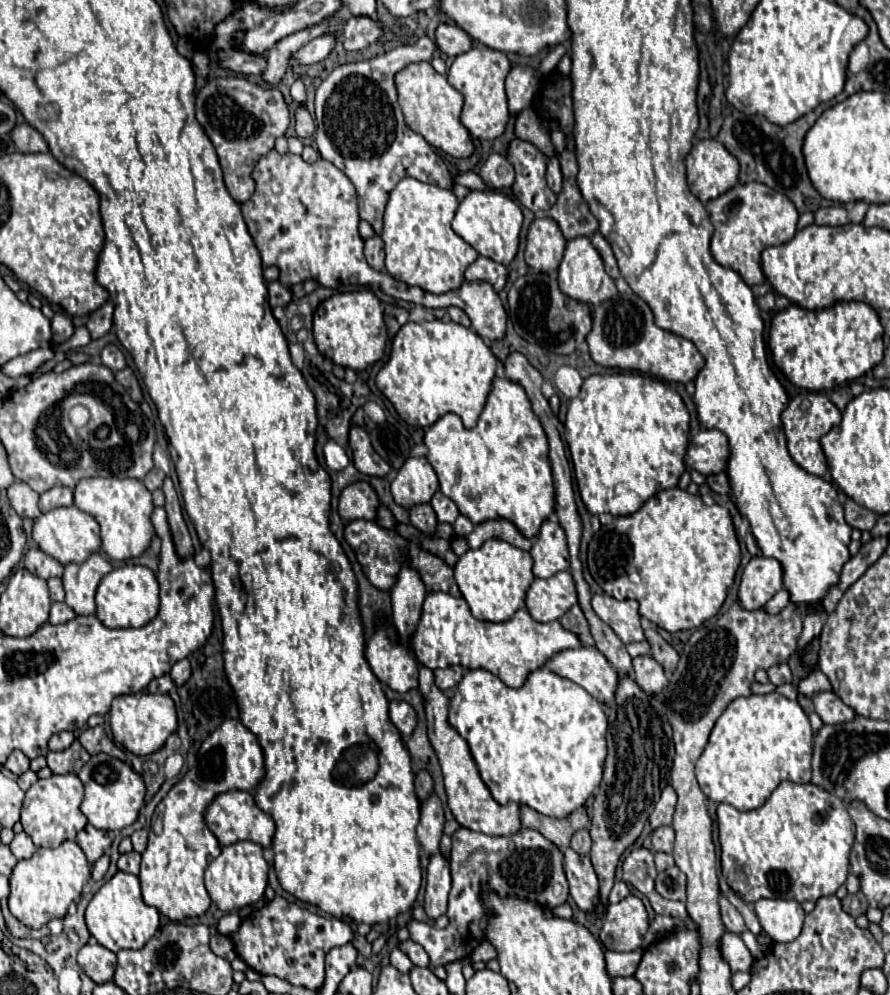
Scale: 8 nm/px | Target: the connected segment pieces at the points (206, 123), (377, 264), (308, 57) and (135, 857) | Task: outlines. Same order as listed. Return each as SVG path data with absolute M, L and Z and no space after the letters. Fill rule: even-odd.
M241 77L209 79L197 93L197 121L219 155L223 181L229 195L237 203L247 201L255 189L251 171L257 165L257 159L273 149L275 139L289 127L289 109L281 91L275 87L253 85Z
M371 237L365 241L365 259L367 263L375 269L375 271L383 271L383 259L385 259L385 253L383 253L383 241L381 237Z
M325 33L321 37L315 37L305 47L301 47L295 55L291 65L313 65L329 57L329 53L335 49L337 37L333 33Z
M131 851L131 853L125 853L119 857L119 863L117 867L121 871L127 871L127 873L133 873L133 875L139 875L141 864L141 854L137 851Z

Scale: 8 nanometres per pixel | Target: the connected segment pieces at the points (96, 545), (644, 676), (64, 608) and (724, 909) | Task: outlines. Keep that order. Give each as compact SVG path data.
M59 507L43 513L39 519L35 519L33 525L33 539L47 555L57 559L61 565L67 563L83 563L89 555L97 553L101 549L101 537L99 537L99 523L85 511L73 507Z
M649 655L635 657L633 659L633 669L635 669L635 681L645 693L657 695L665 689L667 677L663 673L663 667L653 657L649 657Z
M53 603L51 611L49 611L49 623L53 625L61 625L67 623L75 617L75 611L67 605L67 603Z
M719 895L719 907L721 907L721 921L723 921L723 925L727 927L727 931L739 935L741 931L747 929L745 923L743 923L741 913L727 901L725 895Z

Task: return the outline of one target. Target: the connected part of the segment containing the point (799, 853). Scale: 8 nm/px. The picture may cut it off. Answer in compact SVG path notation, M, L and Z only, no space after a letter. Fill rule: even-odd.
M781 781L765 805L753 811L737 811L735 807L721 803L717 807L717 827L723 875L733 893L745 903L755 903L763 897L793 899L797 903L817 901L819 897L833 895L847 879L849 853L853 845L853 821L839 797L833 797L813 783L799 785Z

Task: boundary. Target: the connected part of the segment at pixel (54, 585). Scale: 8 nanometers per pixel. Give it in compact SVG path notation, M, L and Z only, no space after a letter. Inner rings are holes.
M49 579L49 593L51 593L51 601L63 601L65 599L65 591L63 591L63 583L61 579Z

